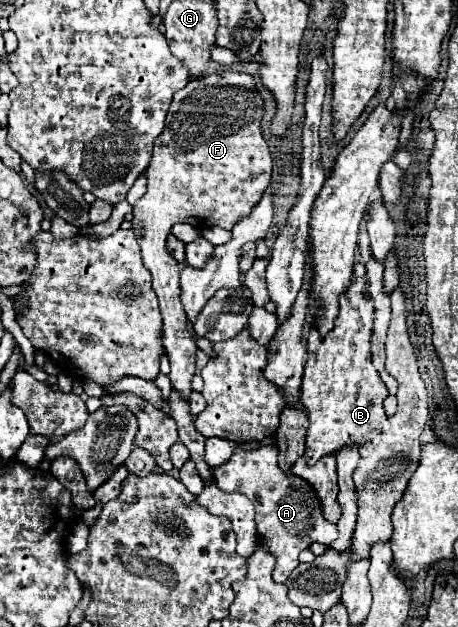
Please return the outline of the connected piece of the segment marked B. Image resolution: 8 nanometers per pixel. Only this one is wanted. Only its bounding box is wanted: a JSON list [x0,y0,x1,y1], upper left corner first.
[300,264,388,466]

